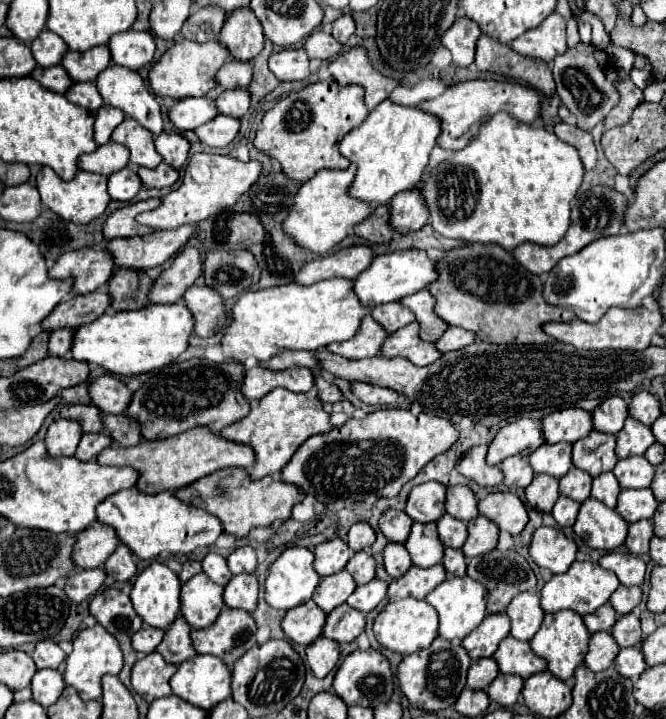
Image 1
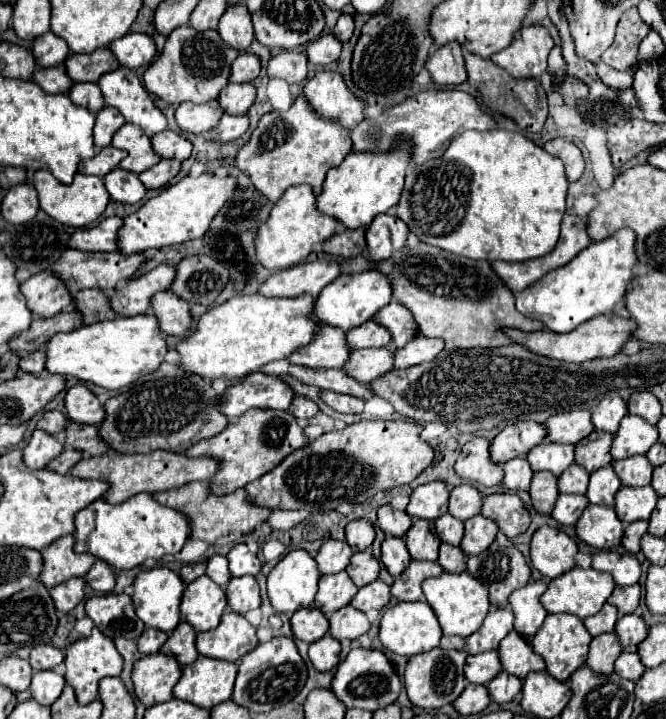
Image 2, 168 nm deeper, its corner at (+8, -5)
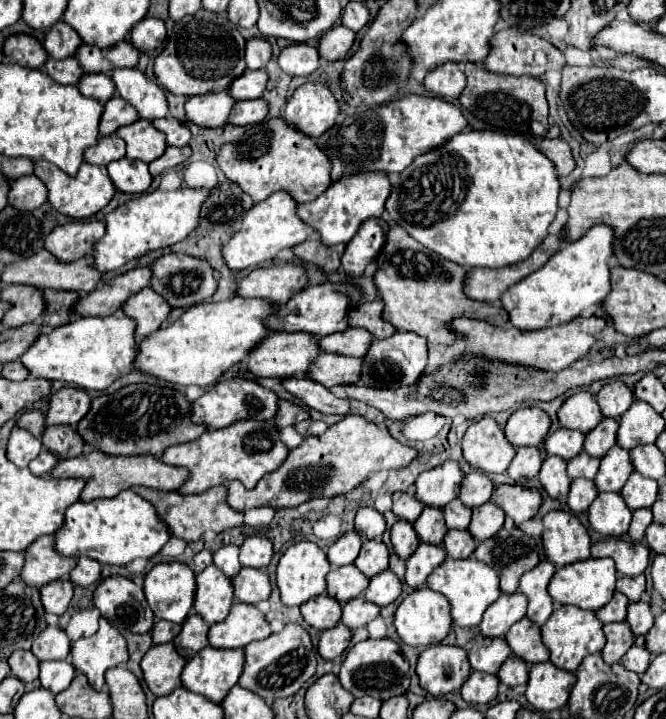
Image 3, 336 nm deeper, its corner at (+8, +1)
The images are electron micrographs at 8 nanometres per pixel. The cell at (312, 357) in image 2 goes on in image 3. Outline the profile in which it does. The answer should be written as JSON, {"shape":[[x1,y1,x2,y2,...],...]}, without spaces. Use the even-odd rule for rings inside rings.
{"shape":[[273,333,251,351,247,357,247,367,257,377,303,377,319,353,323,353,323,349,319,349,319,337,311,337,311,333]]}

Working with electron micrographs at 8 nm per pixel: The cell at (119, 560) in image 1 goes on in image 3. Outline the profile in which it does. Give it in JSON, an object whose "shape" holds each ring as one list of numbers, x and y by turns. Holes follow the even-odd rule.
{"shape":[[79,557,77,567,71,571,71,581,75,585,81,585,81,587,87,587,87,585,93,585,93,583,101,581,101,565,99,565,99,561]]}

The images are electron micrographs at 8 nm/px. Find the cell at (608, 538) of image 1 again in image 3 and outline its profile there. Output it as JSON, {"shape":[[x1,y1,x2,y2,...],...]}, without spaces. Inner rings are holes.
{"shape":[[599,493,587,515,589,525,605,537,621,537,631,523,631,511,619,493]]}

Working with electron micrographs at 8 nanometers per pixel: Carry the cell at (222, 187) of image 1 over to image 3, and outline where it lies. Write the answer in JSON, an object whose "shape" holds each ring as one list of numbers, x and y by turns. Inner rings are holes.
{"shape":[[181,187,177,191,151,191,143,193,125,205,117,207,115,211,105,215,107,223,107,233,103,235,103,241,95,245,93,257,95,257,95,267,105,273,123,267,127,261,141,257,149,251,157,251,169,245,175,245,183,241,191,231,197,229,199,225,199,213,203,199,211,195,213,189,193,189,193,187]]}

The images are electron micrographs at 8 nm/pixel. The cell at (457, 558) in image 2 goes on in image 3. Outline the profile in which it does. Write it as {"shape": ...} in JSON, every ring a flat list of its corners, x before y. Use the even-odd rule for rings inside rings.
{"shape":[[449,531,445,535,443,547,447,551,447,557,451,559,467,559,475,551,475,541,467,531]]}

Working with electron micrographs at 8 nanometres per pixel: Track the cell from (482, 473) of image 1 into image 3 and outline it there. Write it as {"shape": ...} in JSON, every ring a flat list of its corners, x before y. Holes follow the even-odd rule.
{"shape":[[491,419,475,421,463,437,463,459,483,473,505,473,515,457,513,445,503,435,503,429]]}

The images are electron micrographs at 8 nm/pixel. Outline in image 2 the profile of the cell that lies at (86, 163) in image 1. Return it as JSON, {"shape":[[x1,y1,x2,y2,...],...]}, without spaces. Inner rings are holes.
{"shape":[[111,145,103,147,95,157,85,159,83,163,79,163,79,173,105,177,109,171,113,171,115,167,119,167,121,159,125,159,125,157,127,157,127,151,123,151,123,149,115,149]]}

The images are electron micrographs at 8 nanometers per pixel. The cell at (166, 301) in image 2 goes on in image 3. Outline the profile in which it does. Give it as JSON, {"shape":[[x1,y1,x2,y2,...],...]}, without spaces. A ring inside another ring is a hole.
{"shape":[[145,287,123,305,123,313,137,321,135,333,145,337,161,327,161,323,169,317,171,307,163,301,163,297,159,297,159,293]]}

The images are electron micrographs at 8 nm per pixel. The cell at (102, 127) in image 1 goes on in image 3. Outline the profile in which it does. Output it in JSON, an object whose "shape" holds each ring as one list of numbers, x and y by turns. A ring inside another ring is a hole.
{"shape":[[115,95,103,107,103,115,101,115,101,123,99,123,99,135,101,137,113,135,119,127,129,125,137,119,139,119,137,111,127,101,123,101,121,97]]}

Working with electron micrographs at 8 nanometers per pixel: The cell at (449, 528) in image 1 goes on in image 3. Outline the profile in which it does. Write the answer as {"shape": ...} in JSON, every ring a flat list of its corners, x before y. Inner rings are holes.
{"shape":[[453,499,451,503,447,503,447,507,443,509,445,515,445,523,447,529,467,529,469,521,471,521,471,509,467,509,459,499]]}

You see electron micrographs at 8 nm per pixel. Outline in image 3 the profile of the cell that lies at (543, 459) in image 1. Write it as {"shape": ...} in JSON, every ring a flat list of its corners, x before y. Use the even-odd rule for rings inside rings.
{"shape":[[557,429,545,439,545,455,557,455,565,461,573,459,575,455,581,453,583,449,583,439,585,435,581,431,571,431,571,429]]}

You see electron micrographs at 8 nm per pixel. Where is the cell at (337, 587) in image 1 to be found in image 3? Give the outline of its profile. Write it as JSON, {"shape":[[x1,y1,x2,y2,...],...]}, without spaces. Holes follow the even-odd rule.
{"shape":[[355,565,337,567,327,573,327,595,335,597,339,603,359,597,367,585,369,579,359,569,355,569]]}

